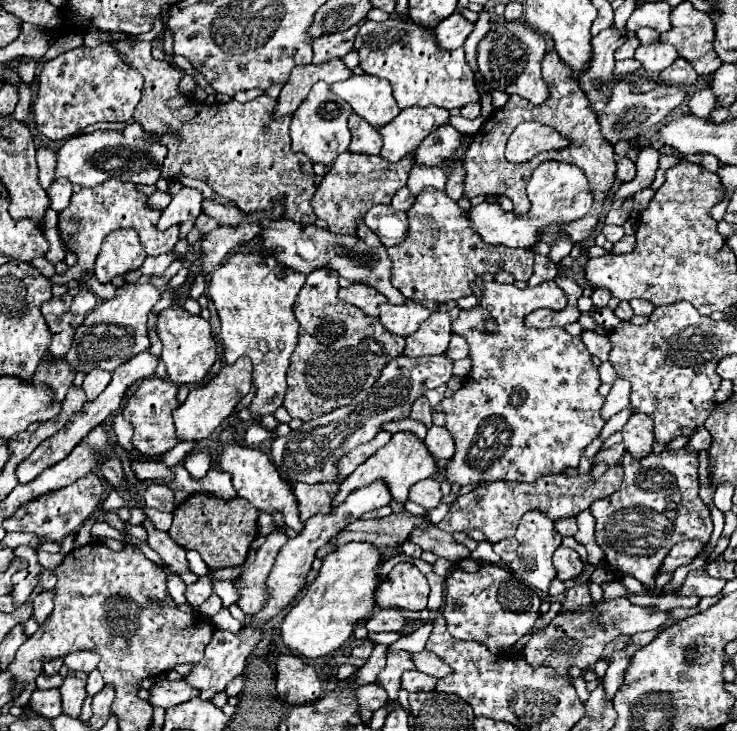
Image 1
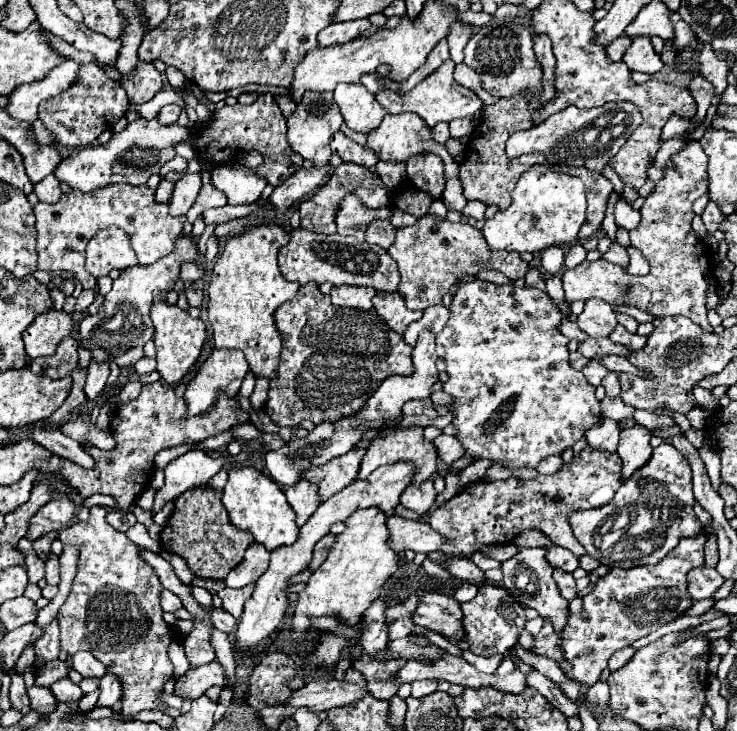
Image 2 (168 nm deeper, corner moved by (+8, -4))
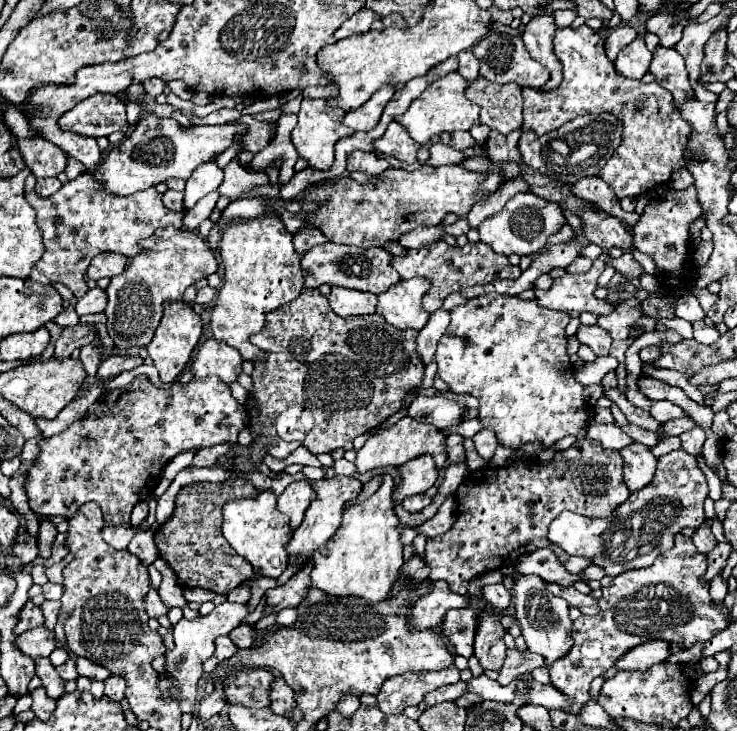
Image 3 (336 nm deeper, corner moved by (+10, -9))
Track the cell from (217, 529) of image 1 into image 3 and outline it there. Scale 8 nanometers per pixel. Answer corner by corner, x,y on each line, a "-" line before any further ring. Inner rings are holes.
226,480
222,484
190,484
182,488
174,500
174,512
168,522
160,524
154,532
160,558
176,572
178,584
186,588
206,588
216,594
228,594
236,586
252,578
252,568
234,554
226,538
222,536
222,508
234,498
254,496
258,492
246,480

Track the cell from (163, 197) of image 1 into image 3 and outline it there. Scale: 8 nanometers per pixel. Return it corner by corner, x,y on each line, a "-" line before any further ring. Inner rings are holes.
168,190
164,194
164,206
170,208
170,210
176,210
176,212
182,212
182,196
184,192
176,192
176,190

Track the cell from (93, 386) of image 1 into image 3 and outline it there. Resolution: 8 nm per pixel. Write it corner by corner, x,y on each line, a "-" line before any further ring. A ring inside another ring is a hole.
110,356
106,360
102,360
100,368
98,368
98,378
100,380
110,380
122,372
134,370
136,366
142,364
140,356

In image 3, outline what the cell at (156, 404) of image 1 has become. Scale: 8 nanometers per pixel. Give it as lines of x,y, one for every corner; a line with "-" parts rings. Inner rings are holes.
136,376
128,386
124,386
124,388
114,388
114,390
102,394
102,396
88,408
86,416
80,418
80,420
76,420
74,424
70,424
68,430
64,430
64,432
58,434
58,436
44,438
44,440
40,442
40,456
38,456
36,464
32,466
32,470
30,470
28,478
26,478
26,484
24,484
24,486
26,486
26,492
28,492
28,496
30,496
30,508
32,508
36,514
42,514
42,516
64,516
66,520
70,520
70,518
78,512
78,508
80,508
84,502
92,500
92,502
96,502
96,504
102,508
102,514
104,514
106,524
110,524
110,526
130,524
130,514
132,514
134,504
140,502
140,500
146,500
148,496
152,496
154,488
158,486
158,482
160,482
160,478
162,478
162,470
166,468
166,464
168,464
176,454
180,454
180,452
184,452
184,450
190,450
190,448
216,446
216,444
224,444
224,442
236,444
238,432
240,432
246,424
248,424
248,412
246,412
246,408
238,404
238,400
232,396
228,384
224,384
222,380
218,380
218,376
194,378
194,380
190,380
186,386
180,384
180,382
174,382
168,390
156,388
146,376

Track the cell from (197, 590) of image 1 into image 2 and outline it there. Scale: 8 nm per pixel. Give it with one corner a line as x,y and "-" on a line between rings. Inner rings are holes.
164,589
162,595
160,595
160,605
162,605
164,611
178,611
178,609
184,607
182,601
180,601
180,597
174,595
172,591
166,591
166,589

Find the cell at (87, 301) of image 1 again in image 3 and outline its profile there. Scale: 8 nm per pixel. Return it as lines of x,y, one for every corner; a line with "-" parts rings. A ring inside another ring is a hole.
96,286
96,288
88,290
88,292
76,302
76,312
78,312
78,316
84,316
84,314
98,314
98,312
104,312
106,302
108,302
106,292

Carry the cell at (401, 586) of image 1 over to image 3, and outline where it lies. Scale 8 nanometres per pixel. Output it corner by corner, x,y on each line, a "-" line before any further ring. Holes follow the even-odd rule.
474,606
464,610
450,610
442,622
442,634
450,640
456,654
474,656
474,632
478,628
478,610

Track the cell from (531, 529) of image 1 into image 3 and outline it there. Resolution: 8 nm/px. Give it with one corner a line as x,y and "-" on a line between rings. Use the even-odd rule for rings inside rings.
518,576
514,582
514,608
516,608
516,620
522,628
522,636
526,640
526,646
530,652
544,656
546,666
554,664
554,660
566,656
572,648
572,620
568,618
568,604
566,600
548,594
546,584
538,576

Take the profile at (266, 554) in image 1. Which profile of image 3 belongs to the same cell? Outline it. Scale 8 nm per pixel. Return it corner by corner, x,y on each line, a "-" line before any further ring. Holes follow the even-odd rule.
224,602
216,606
208,616
198,616
194,620
180,620
174,626
174,650
166,652
166,672
156,672
158,674
158,684
160,684
160,696
164,700
178,700
180,708
184,714
194,714
194,704
198,698
198,682
204,676
202,664
214,654
214,640
218,636
228,634
232,628
236,628
242,618
248,616
248,606
246,604
234,604
234,602
-
174,680
174,682
170,682
-
170,686
178,688
178,694
170,694

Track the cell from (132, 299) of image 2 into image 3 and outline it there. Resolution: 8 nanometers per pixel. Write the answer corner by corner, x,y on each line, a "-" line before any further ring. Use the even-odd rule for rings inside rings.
174,226
160,228
150,238
142,240
140,246
147,246
147,248
134,258
128,258
125,271
113,276
106,288
106,294
108,294
108,306
104,310
108,316
106,328
116,348
120,350
128,350
132,346
138,346
138,348
146,346
160,324
162,310
164,310
162,304
166,300
182,298
188,286
192,286
194,282
202,278
208,278
210,274
218,270
216,256
212,248
208,246
208,242
200,234
184,230
184,228
180,230
176,230
-
158,242
160,246
164,242
166,248
156,248
-
174,242
176,242
176,248
168,248
-
124,289
128,289
128,292
123,292

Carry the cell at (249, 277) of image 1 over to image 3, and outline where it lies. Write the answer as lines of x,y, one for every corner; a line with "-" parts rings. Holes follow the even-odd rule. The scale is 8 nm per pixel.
270,210
270,212
266,212
266,216
258,216
256,220
232,222
222,232
220,256
222,256
222,264
224,264
224,282
222,282
216,306
212,310
212,320
210,320
212,334
216,340
224,340
228,346
236,348
244,360
264,358
264,352
250,342
250,336
262,330
264,318
268,312
292,302
304,288
300,256
296,254
296,250
292,246
292,234
286,232
286,226
282,224
280,216
276,216
276,212

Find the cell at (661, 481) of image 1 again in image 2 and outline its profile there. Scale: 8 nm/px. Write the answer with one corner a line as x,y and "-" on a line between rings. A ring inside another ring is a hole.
662,443
654,449
652,459
636,471
630,479
624,479
614,499
600,507
600,509
588,509
588,511
574,511
570,513
570,525
574,531
574,537
580,541
580,545
586,549
586,553
608,567
622,567
630,569
634,565
654,565
664,555
680,543
684,537
692,537
703,531
704,526
694,515
694,493
692,493
692,471
688,459
670,443

